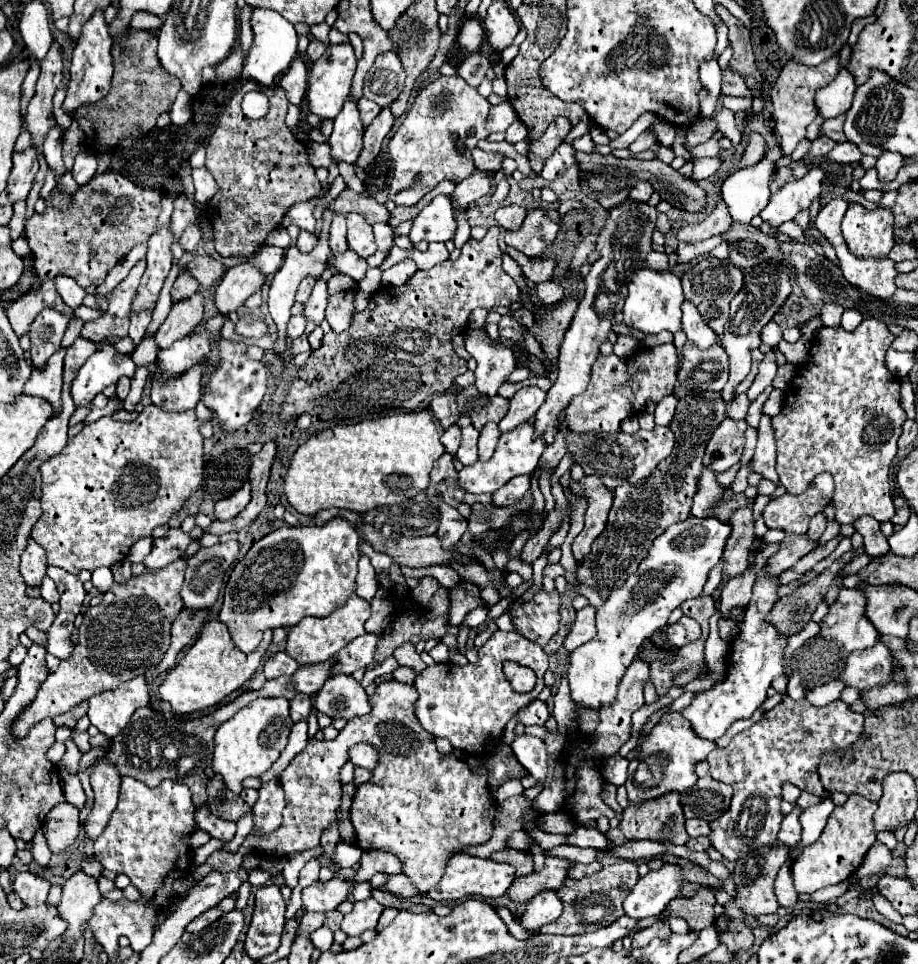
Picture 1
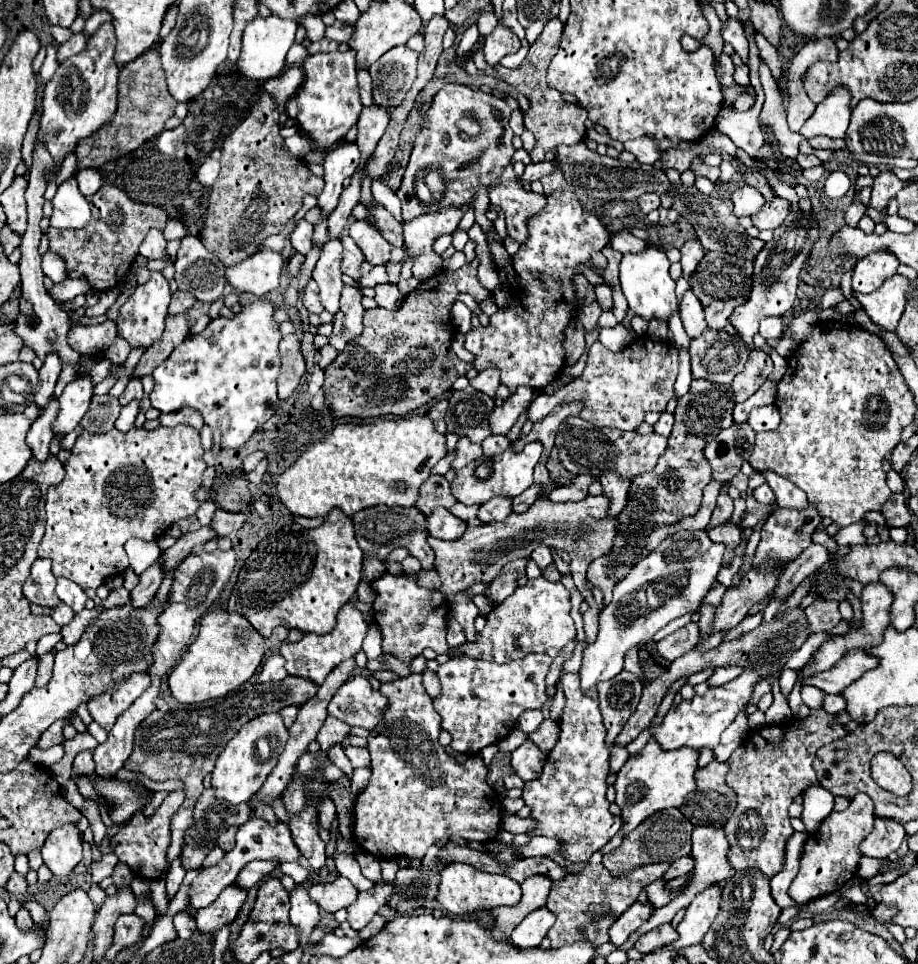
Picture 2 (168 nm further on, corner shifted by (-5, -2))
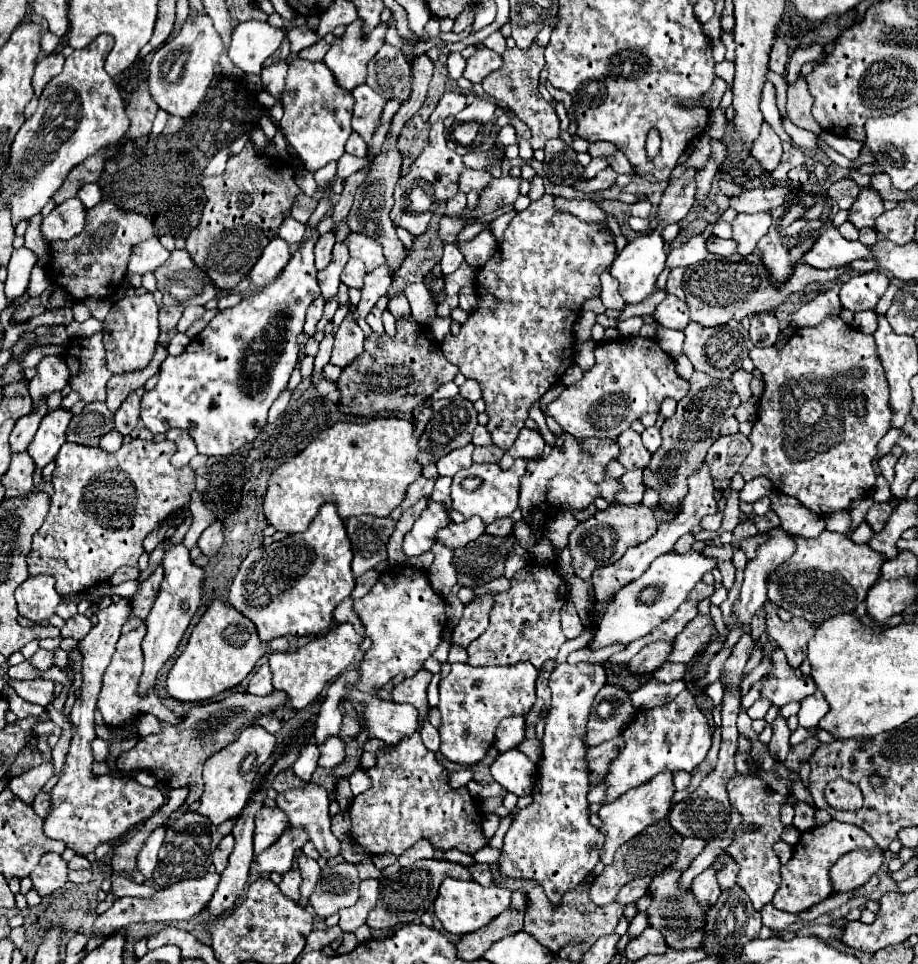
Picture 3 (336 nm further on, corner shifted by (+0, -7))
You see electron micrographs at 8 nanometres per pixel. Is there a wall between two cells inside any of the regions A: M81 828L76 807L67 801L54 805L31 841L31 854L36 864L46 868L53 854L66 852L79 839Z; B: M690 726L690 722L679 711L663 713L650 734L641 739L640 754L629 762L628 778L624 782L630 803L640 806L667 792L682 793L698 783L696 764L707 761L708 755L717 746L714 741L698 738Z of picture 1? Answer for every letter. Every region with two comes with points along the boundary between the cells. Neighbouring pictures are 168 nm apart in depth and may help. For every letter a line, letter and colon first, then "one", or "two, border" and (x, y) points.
A: two, border (41, 828), (47, 847), (52, 854)
B: one

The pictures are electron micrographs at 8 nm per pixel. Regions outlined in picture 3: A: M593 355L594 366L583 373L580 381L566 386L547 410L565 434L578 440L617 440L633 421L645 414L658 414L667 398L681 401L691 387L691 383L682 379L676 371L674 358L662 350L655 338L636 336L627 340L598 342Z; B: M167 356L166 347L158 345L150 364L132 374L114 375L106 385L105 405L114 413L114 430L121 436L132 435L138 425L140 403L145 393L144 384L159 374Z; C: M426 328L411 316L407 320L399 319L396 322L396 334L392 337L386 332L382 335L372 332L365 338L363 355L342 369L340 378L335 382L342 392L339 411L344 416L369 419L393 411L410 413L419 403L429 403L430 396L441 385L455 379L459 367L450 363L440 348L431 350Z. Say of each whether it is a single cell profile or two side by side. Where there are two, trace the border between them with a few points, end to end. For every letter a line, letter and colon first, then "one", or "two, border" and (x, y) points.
A: one
B: two, border (142, 386), (136, 388), (119, 405), (114, 413)
C: one

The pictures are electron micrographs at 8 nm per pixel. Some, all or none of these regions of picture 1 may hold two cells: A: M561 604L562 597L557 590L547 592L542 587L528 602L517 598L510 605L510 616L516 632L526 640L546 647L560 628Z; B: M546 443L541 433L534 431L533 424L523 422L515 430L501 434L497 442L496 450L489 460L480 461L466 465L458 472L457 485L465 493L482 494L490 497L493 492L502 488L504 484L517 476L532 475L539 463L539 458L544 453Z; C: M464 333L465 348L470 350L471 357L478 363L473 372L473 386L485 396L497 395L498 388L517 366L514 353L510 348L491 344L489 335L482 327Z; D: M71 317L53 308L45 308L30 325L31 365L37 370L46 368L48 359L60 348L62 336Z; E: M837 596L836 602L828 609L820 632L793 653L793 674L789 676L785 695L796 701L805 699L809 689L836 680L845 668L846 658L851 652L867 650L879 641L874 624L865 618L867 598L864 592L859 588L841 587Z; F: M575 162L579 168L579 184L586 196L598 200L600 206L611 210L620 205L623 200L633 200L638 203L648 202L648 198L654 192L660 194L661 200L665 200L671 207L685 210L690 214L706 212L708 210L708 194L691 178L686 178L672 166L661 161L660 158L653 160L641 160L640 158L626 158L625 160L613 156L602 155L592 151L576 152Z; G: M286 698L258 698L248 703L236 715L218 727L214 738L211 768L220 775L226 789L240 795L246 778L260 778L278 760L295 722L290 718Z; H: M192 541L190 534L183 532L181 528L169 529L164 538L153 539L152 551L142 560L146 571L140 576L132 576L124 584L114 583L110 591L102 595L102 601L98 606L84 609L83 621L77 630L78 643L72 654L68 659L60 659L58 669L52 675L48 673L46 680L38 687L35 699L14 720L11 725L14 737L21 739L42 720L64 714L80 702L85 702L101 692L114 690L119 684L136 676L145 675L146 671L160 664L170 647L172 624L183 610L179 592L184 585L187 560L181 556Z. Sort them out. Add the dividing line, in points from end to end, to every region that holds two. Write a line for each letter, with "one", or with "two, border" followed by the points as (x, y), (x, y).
A: one
B: one
C: one
D: one
E: one
F: two, border (655, 191), (646, 180), (640, 180), (628, 192), (629, 198)
G: one
H: two, border (180, 558), (174, 559), (154, 572), (146, 571)

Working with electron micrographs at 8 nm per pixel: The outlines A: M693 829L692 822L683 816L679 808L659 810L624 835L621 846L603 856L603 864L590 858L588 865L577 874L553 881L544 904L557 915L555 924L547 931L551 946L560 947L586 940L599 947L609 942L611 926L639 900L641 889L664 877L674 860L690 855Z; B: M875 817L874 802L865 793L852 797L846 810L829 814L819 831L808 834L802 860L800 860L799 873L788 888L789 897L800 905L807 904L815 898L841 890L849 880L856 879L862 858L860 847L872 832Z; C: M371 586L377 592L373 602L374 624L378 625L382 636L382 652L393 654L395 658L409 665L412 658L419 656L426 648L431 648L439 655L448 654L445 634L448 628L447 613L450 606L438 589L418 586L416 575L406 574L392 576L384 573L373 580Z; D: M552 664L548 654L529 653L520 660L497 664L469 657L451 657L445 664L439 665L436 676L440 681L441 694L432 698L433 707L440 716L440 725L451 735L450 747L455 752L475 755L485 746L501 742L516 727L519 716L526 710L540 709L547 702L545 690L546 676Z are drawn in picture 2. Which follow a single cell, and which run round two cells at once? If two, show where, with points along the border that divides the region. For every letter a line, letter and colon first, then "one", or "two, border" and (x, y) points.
A: two, border (670, 863), (657, 862), (639, 865), (618, 875), (613, 874), (602, 866)
B: one
C: one
D: one

